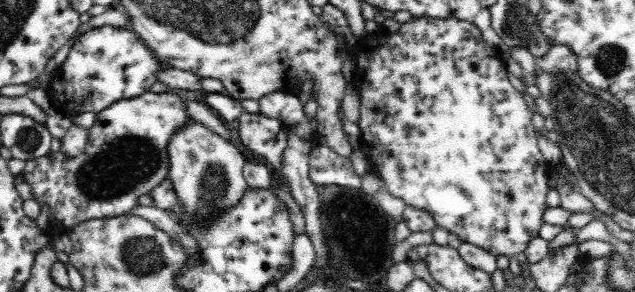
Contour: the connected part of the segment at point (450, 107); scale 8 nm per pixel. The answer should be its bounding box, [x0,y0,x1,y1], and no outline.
[354,18,552,257]

